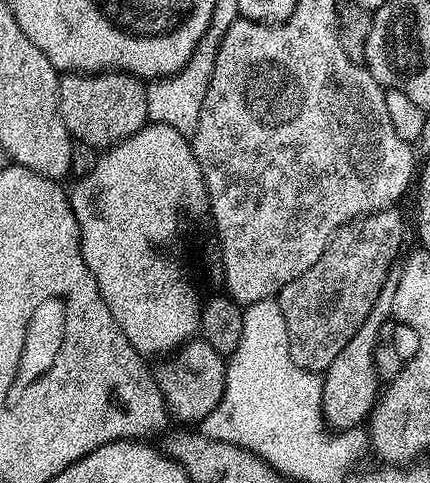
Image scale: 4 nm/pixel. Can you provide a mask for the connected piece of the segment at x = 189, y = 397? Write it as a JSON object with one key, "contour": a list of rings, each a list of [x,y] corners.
{"contour":[[[193,340],[180,347],[175,354],[165,357],[160,371],[154,377],[162,392],[164,402],[168,405],[169,415],[180,424],[199,424],[218,404],[226,388],[225,355],[214,352],[210,344],[203,340]]]}

